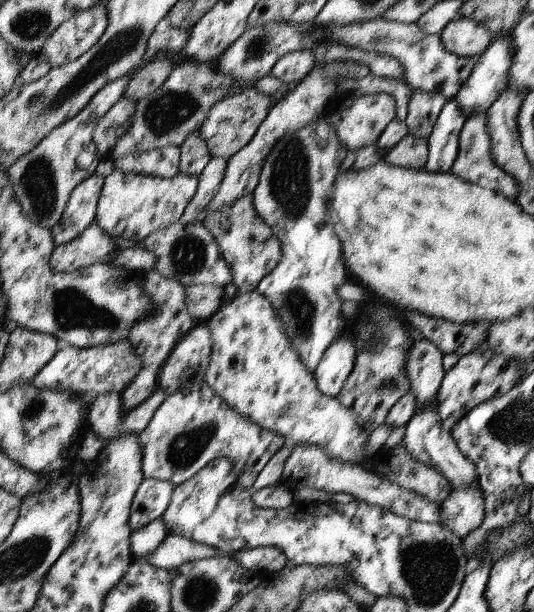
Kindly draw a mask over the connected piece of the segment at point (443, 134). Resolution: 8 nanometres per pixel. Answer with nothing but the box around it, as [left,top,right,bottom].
[427,99,468,174]

